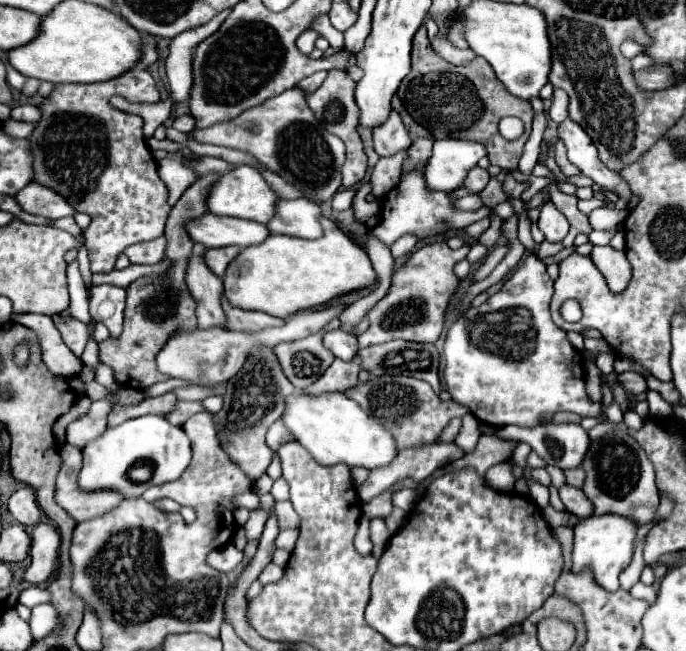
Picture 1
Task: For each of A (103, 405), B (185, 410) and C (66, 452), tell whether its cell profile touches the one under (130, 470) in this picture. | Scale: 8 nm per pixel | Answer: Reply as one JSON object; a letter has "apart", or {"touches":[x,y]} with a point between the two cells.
{"A":{"touches":[95,439]},"B":{"touches":[171,423]},"C":{"touches":[97,489]}}

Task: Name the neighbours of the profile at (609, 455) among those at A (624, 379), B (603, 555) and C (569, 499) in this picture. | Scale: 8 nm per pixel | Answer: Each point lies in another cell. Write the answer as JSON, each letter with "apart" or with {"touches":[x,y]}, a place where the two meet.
{"A":"apart","B":{"touches":[618,514]},"C":{"touches":[589,499]}}

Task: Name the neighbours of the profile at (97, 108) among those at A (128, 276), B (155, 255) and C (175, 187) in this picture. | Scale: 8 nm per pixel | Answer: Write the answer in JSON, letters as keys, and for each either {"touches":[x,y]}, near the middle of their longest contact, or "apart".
{"A":{"touches":[104,272]},"B":{"touches":[142,241]},"C":{"touches":[163,182]}}

